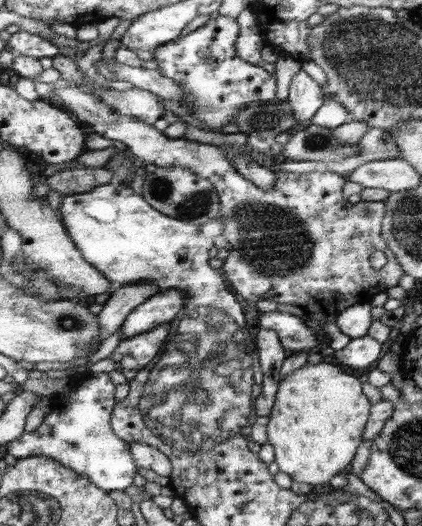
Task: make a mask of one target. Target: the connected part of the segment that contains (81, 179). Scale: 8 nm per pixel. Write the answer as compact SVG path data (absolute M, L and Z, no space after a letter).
M77 166L57 172L46 177L46 183L51 192L70 195L73 193L89 192L98 186L115 183L113 172L106 167L95 168Z

